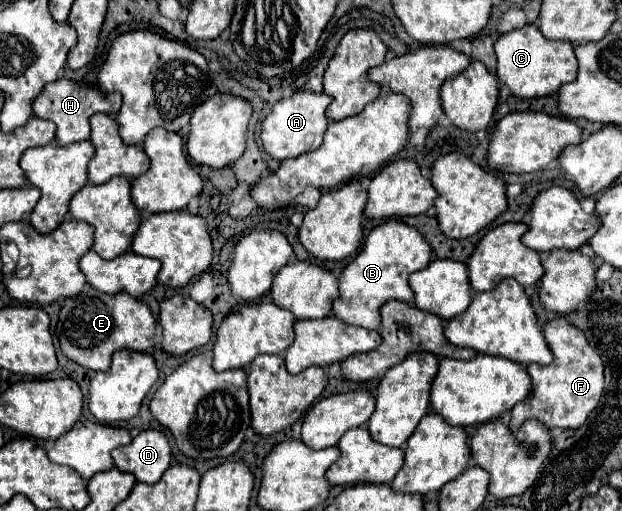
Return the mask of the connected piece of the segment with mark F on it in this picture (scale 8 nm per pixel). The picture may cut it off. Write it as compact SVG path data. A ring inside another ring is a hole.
M553 319L545 325L543 335L555 359L549 365L537 365L537 363L527 365L527 371L533 379L533 389L525 401L517 403L511 409L511 431L517 431L519 425L527 419L539 419L553 431L581 427L603 395L605 367L597 351L589 345L583 331L567 323L565 319Z

